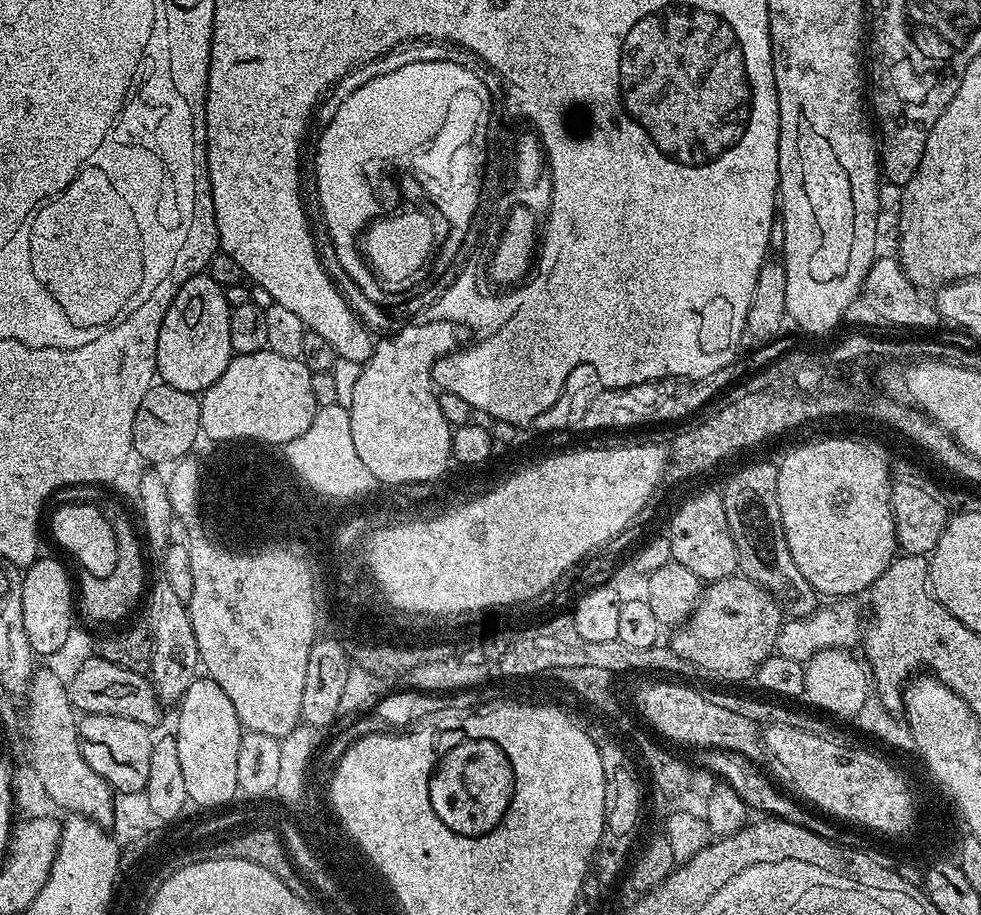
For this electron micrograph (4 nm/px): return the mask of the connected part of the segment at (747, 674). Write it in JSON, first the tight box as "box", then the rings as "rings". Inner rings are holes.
{"box":[671,574,782,682],"rings":[[[733,574],[724,579],[711,581],[702,591],[701,600],[696,605],[685,626],[679,627],[672,641],[671,649],[682,659],[704,669],[728,682],[751,681],[758,666],[767,656],[776,652],[776,639],[780,633],[782,615],[781,601],[777,600],[767,588],[758,586],[742,574]]]}

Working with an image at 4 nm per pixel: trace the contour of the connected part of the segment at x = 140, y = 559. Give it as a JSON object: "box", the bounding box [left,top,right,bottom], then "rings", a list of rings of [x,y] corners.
{"box":[78,508,146,624],"rings":[[[124,508],[107,509],[106,515],[110,522],[110,526],[114,530],[114,538],[118,546],[118,562],[114,566],[114,574],[110,574],[109,576],[89,576],[84,574],[81,575],[81,580],[78,580],[79,615],[81,612],[86,619],[93,620],[96,624],[116,624],[119,620],[126,619],[135,608],[137,610],[146,592],[146,584],[144,586],[144,556],[140,553],[140,544],[142,548],[142,540],[139,535],[136,537],[136,528],[132,525],[132,520],[128,517],[127,510]]]}

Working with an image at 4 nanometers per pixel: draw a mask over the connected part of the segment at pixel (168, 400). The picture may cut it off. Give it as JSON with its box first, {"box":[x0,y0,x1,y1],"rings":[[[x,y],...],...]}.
{"box":[132,382,201,466],"rings":[[[163,382],[153,383],[152,388],[146,390],[146,395],[138,406],[138,414],[134,414],[132,451],[137,457],[141,456],[148,466],[172,466],[191,453],[188,451],[201,436],[200,396],[197,393],[174,390],[174,386]]]}

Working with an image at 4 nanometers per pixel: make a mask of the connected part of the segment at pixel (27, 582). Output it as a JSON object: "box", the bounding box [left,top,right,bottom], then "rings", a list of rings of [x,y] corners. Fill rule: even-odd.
{"box":[22,558,74,657],"rings":[[[38,558],[23,573],[22,622],[26,626],[26,638],[37,657],[55,657],[62,650],[70,630],[74,626],[74,580],[56,560]]]}

